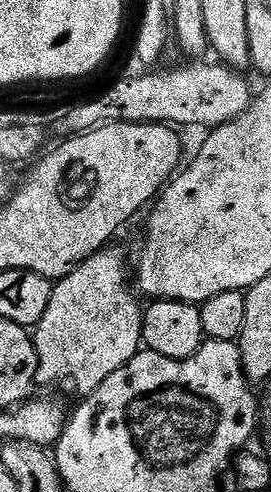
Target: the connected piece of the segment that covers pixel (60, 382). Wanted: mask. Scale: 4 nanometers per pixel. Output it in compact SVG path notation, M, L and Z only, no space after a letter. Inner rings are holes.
M108 245L96 255L89 256L81 266L75 267L64 279L58 280L58 282L52 286L49 305L45 305L45 313L41 317L39 324L33 329L33 338L35 340L35 348L37 349L37 361L39 362L39 368L35 374L35 381L40 388L42 386L60 387L65 394L79 395L78 397L92 395L97 389L97 385L101 385L101 381L105 381L105 377L109 377L109 373L117 373L117 369L124 367L134 355L139 354L143 347L144 308L142 306L139 307L138 301L135 300L136 292L133 290L133 287L133 292L131 292L131 287L127 284L127 255L121 248L115 246L116 245Z

